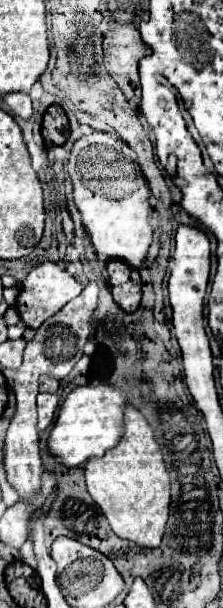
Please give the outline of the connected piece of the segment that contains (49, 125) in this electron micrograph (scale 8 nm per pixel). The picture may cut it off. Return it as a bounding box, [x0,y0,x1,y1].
[42,105,70,147]

